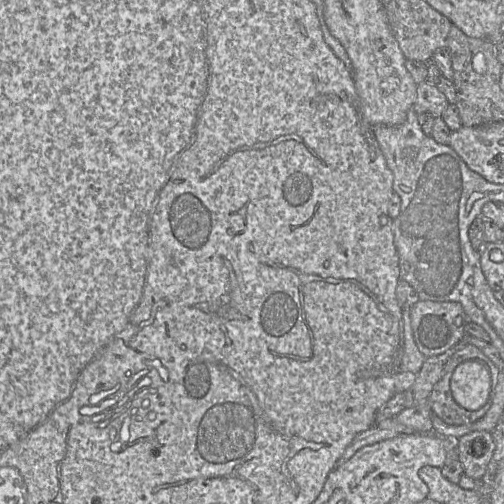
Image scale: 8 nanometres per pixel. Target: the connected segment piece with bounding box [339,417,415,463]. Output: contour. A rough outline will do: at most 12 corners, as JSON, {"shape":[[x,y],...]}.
{"shape":[[394,417],[355,436],[339,463],[364,446],[412,433]]}

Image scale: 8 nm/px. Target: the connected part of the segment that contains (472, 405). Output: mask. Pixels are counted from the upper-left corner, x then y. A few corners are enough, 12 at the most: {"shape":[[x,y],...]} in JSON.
{"shape":[[482,360],[456,367],[456,403],[475,411],[488,401],[492,376]]}

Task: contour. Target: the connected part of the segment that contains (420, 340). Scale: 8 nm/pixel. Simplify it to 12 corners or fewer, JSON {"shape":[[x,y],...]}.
{"shape":[[419,300],[410,325],[419,351],[442,354],[465,337],[458,302]]}

